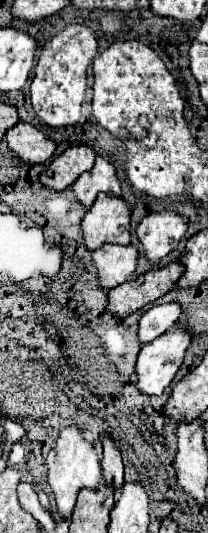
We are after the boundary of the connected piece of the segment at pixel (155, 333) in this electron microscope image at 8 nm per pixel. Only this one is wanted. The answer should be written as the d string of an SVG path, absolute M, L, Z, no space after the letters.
M171 302L163 306L151 306L141 318L139 318L139 342L149 344L167 330L171 330L181 314L181 306Z

